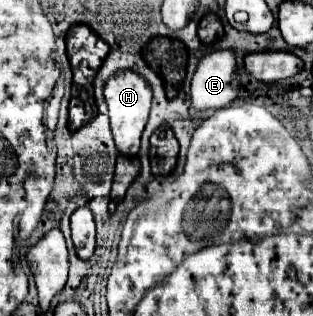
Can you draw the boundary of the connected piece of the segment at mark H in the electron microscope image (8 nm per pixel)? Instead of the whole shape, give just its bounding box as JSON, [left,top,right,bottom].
[104,72,152,158]

